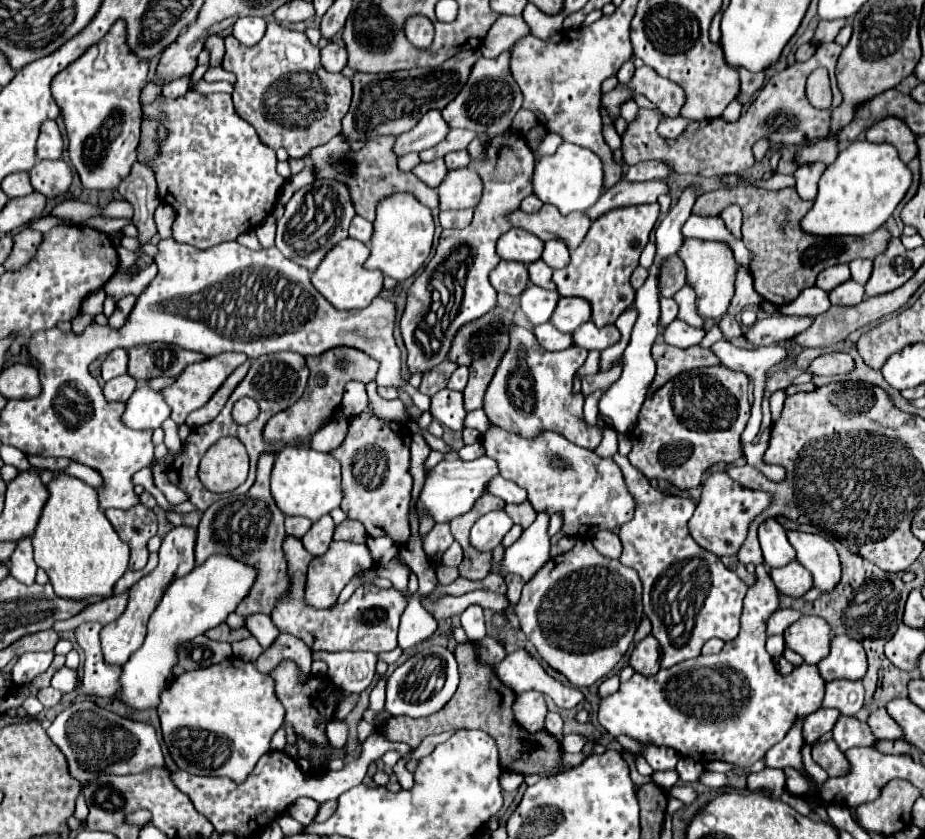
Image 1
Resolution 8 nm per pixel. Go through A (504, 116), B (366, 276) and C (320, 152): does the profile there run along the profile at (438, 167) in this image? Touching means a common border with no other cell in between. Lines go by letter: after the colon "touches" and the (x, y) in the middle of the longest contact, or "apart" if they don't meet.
A: apart
B: apart
C: touches (421, 180)

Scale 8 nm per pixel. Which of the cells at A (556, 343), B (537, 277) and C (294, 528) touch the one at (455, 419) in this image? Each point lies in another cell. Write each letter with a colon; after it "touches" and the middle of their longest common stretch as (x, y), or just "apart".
A: apart
B: apart
C: apart

